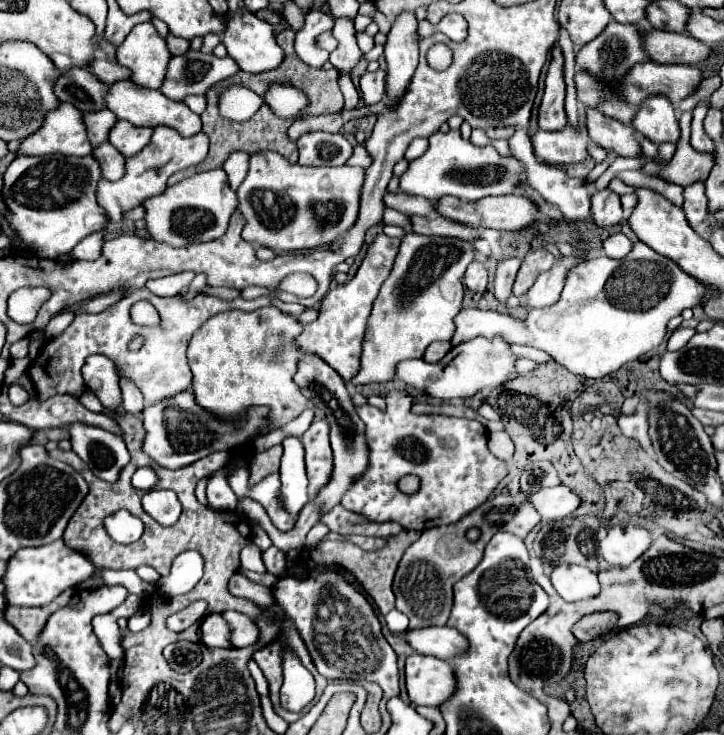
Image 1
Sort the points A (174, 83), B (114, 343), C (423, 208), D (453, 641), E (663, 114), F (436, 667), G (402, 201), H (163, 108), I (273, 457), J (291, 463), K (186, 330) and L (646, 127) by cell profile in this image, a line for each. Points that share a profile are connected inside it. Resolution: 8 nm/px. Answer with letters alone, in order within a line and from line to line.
A
B K
C G
D
E L
F
H
I
J

